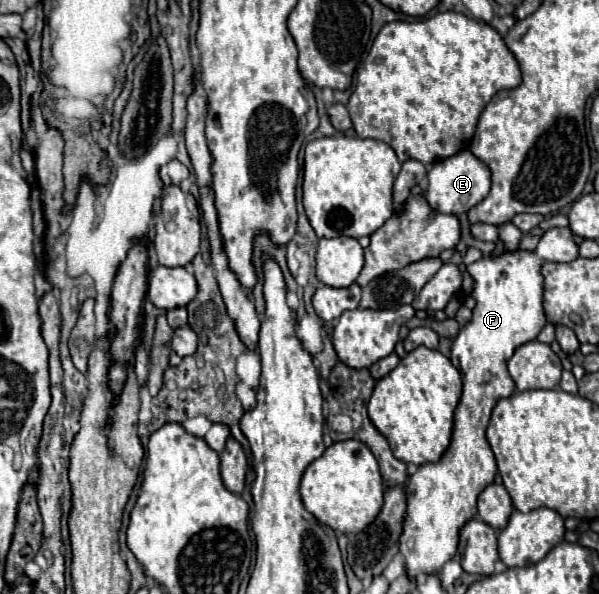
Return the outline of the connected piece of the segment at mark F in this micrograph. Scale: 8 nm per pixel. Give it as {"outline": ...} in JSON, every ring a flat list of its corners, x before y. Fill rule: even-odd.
{"outline":[[554,227,544,231,540,237,536,251,528,249,516,249,516,251,502,251,500,255,486,253,480,261,468,265,468,273,474,279,472,297,476,301,476,307,472,309,470,321,458,331,458,335,452,341,452,363,462,373,464,391,454,411,454,427,452,427,452,441,440,461,436,463,424,463,418,467,418,471,406,481,406,493,408,493,408,513,404,521,404,531,400,535,400,553,406,559,406,571,410,577,426,575,430,571,440,571,446,561,450,561,456,555,458,539,460,539,460,527,470,521,476,515,476,499,488,487,496,477,496,457,486,441,486,427,490,421,492,407,502,399,510,397,516,389,512,377,507,369,507,361,514,354,514,349,536,339,542,327,546,325,546,313,542,307,542,265,550,261,574,261,578,257,578,243,574,241,574,235,570,227]]}

